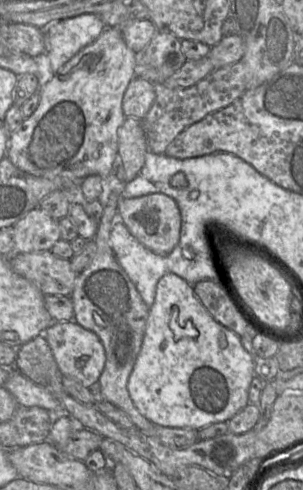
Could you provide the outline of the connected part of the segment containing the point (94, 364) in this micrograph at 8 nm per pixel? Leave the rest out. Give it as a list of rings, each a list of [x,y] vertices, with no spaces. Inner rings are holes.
[[[74,320],[53,321],[43,335],[51,348],[62,376],[73,378],[87,388],[96,388],[106,361],[105,350],[99,337]]]

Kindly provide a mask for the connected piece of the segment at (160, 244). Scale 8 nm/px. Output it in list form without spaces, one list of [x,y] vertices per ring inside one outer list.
[[[153,193],[136,198],[120,198],[118,217],[132,236],[157,255],[168,255],[179,243],[182,226],[180,209],[176,201],[166,194]]]

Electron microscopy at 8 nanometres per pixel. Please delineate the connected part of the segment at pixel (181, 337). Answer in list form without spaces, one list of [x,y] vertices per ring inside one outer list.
[[[167,273],[158,281],[127,390],[135,407],[152,424],[199,431],[211,424],[228,422],[249,404],[249,387],[255,377],[254,359],[255,355],[242,346],[240,336],[210,315],[196,297],[193,285],[176,274]]]

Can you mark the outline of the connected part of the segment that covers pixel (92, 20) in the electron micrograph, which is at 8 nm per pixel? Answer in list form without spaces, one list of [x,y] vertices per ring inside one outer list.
[[[81,14],[50,23],[45,28],[45,37],[52,71],[56,73],[105,29],[106,25],[97,14]]]

